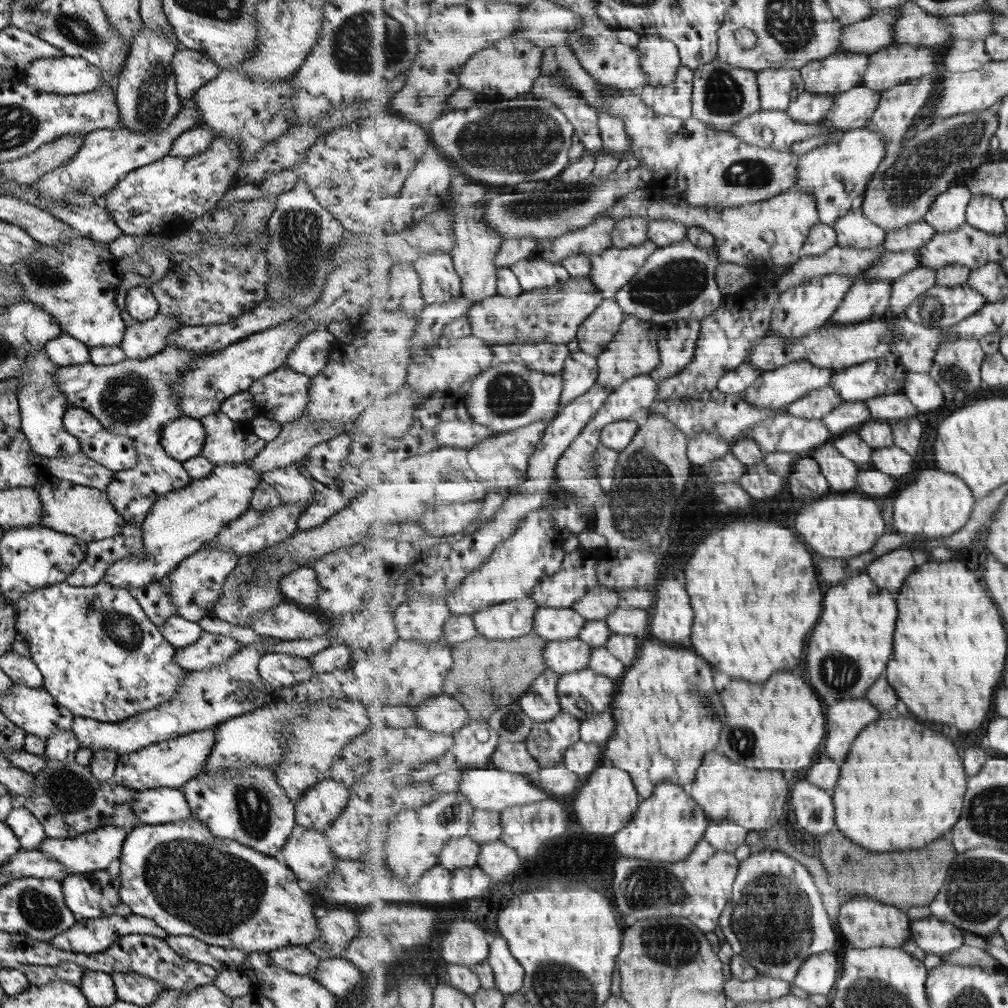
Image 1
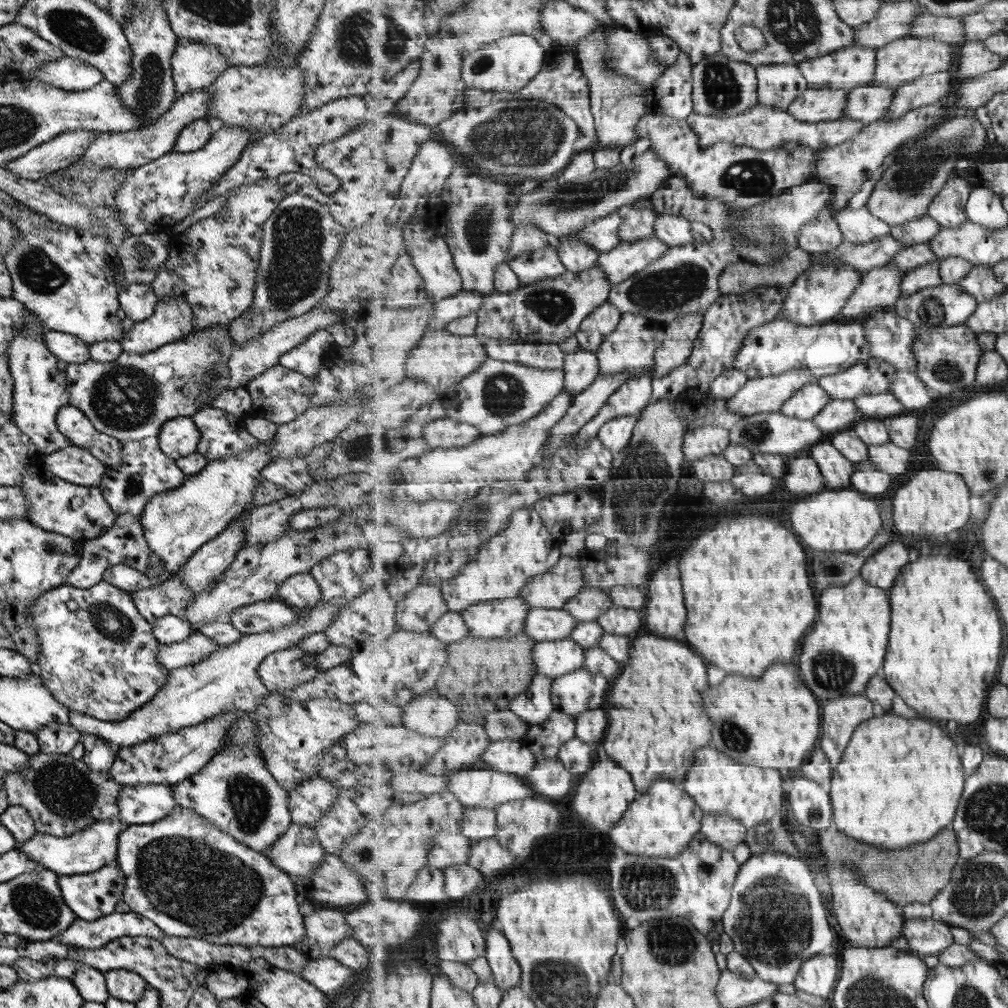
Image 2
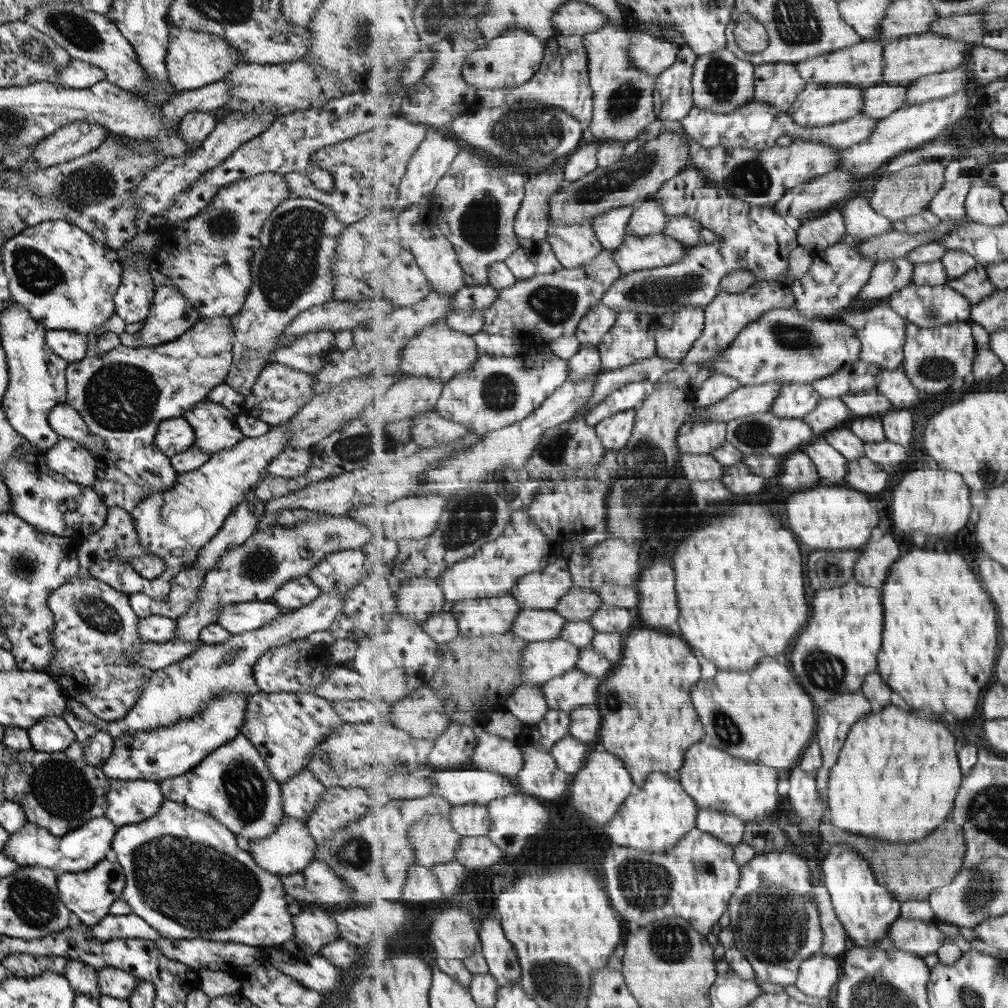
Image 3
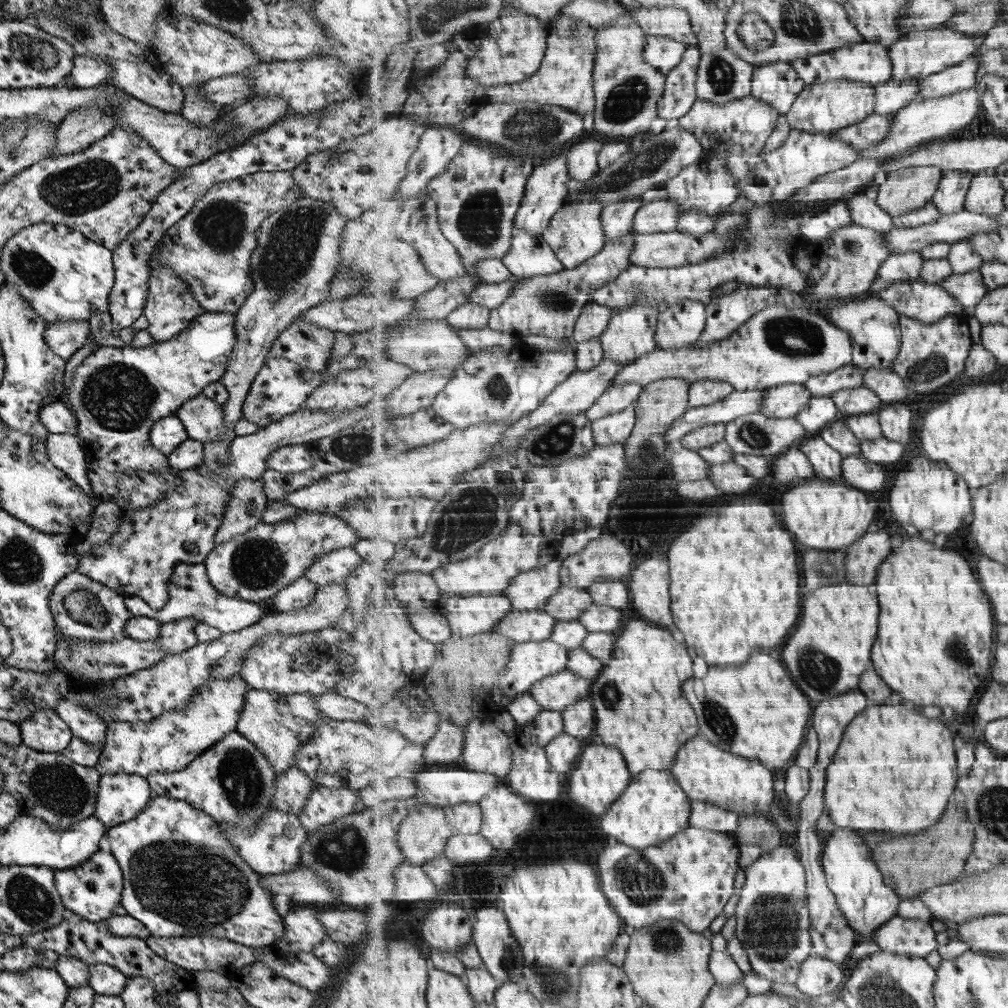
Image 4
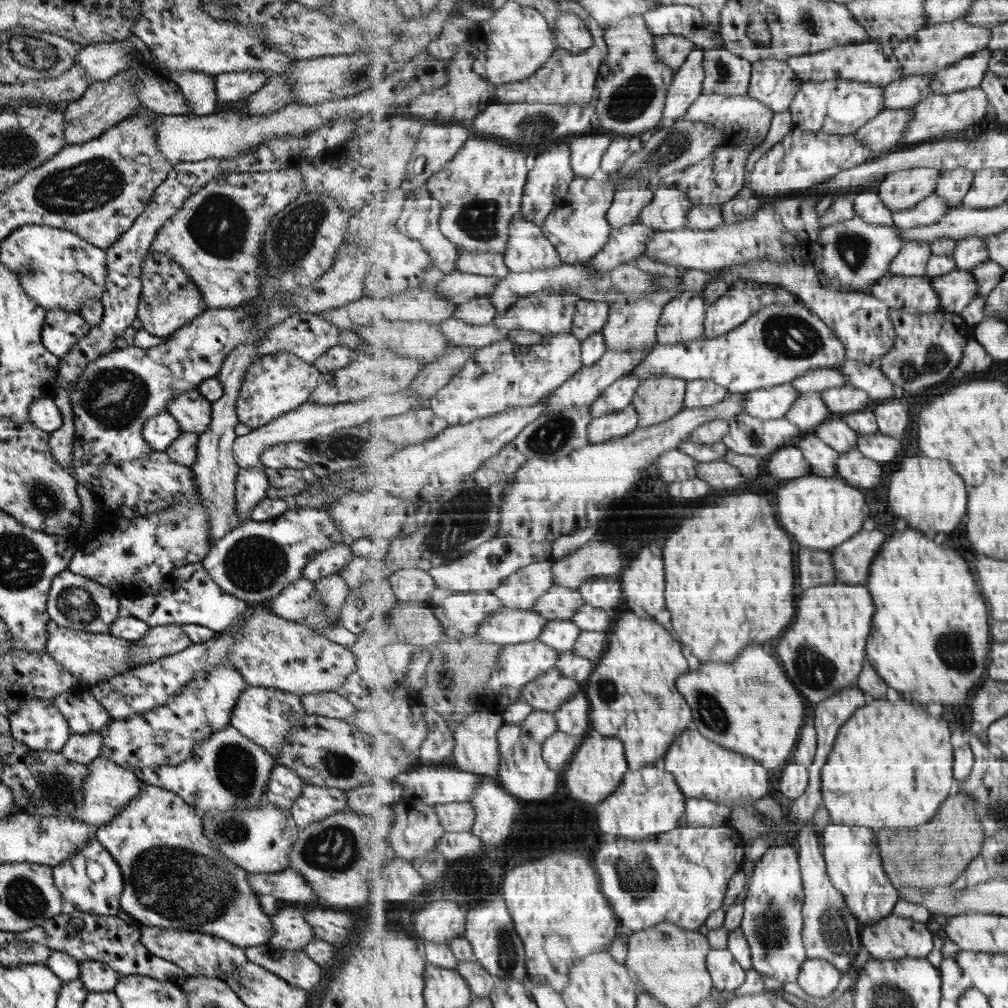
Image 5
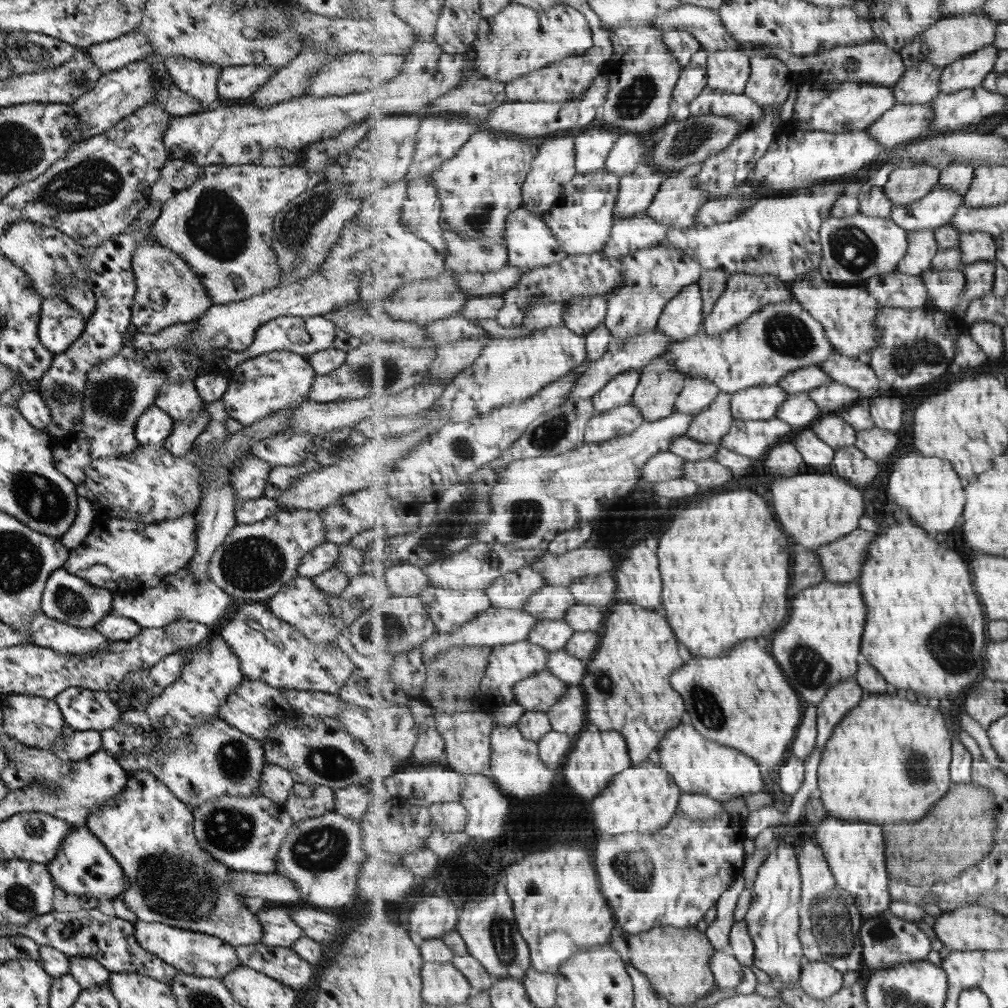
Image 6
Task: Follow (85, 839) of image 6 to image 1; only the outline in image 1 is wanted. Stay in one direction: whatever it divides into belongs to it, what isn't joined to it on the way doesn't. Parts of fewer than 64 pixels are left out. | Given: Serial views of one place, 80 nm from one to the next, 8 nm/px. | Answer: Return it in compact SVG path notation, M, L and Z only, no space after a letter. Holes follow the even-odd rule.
M107 869L70 874L60 883L65 906L77 920L109 916L120 903L120 880Z

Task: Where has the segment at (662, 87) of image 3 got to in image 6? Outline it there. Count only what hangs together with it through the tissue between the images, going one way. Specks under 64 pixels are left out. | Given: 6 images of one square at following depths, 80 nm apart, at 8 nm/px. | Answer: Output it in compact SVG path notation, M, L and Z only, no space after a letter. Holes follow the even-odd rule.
M701 49L692 56L691 62L682 67L682 73L674 90L671 112L676 118L683 116L689 105L708 86L709 51Z

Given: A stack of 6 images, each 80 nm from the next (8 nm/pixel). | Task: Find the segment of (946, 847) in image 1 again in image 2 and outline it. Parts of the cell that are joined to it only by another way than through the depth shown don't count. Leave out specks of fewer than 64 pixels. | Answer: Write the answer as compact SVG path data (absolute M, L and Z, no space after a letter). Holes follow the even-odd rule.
M833 818L831 824L834 826L820 832L821 846L827 860L853 862L860 870L865 884L887 895L889 900L902 907L914 902L931 904L955 876L955 868L961 856L959 839L951 826L926 843L915 846L915 852L923 856L901 856L899 850L885 850L847 836L838 830Z

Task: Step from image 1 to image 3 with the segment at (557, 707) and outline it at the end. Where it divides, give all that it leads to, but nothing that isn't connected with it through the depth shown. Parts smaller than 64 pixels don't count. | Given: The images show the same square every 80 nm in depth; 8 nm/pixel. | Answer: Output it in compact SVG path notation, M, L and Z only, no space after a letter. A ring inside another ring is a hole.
M521 685L507 699L506 709L526 725L536 725L550 711L542 686Z

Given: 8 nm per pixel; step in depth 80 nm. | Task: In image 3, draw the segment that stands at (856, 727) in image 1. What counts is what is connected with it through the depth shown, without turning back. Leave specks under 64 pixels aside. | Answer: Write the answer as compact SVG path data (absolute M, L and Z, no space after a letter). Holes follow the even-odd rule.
M855 692L844 695L837 695L833 700L824 701L825 706L819 708L819 718L817 718L817 736L820 748L823 752L823 766L816 772L817 788L820 796L828 795L828 782L830 781L830 771L837 762L839 755L849 738L851 727L869 713L873 712L871 701L863 692Z

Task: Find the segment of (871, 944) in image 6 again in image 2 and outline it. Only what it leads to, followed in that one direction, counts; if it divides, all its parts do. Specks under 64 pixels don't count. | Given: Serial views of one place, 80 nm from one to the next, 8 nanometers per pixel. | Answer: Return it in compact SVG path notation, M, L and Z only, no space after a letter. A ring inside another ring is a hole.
M937 917L908 919L904 924L903 935L911 951L923 958L939 956L939 953L955 942L951 925L939 921Z

